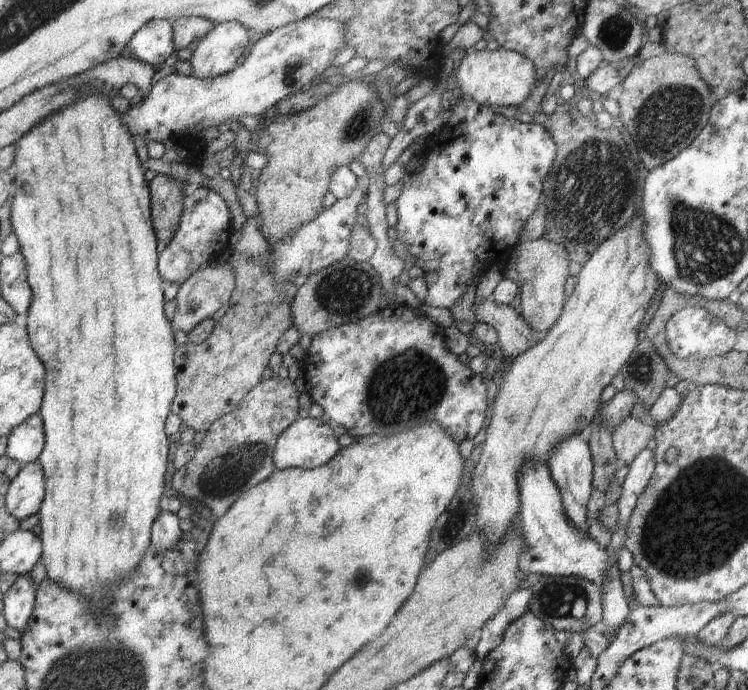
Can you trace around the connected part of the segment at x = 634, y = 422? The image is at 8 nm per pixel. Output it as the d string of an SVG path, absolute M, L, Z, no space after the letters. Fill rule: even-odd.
M631 414L626 417L616 428L613 428L611 441L617 458L624 460L628 465L636 455L646 449L647 442L654 438L656 425L634 418Z

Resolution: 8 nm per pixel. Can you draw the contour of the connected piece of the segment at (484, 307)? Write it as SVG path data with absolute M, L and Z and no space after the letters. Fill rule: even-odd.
M488 299L476 301L472 307L478 322L493 326L505 360L514 360L542 340L543 334L537 333L526 324L521 315L515 313L510 305L492 302Z

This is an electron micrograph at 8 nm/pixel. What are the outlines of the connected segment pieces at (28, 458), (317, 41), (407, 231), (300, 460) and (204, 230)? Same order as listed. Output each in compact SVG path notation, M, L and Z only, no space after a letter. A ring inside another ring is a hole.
M36 415L28 417L7 436L6 455L18 460L22 466L38 460L45 445L45 430L42 419Z
M310 16L294 21L286 26L266 33L254 46L243 64L233 68L226 74L211 78L199 79L192 75L185 76L173 73L161 78L153 86L148 96L140 96L133 102L126 114L122 116L124 126L130 131L134 141L142 144L148 142L165 143L169 138L178 138L188 129L202 126L203 130L210 126L226 128L230 122L238 121L240 116L258 116L272 108L278 101L294 94L306 84L320 80L320 75L332 66L334 57L347 46L343 39L343 24L332 19L318 19Z
M465 97L463 99L460 104L451 109L455 120L447 129L447 133L445 132L446 128L442 128L442 132L436 132L425 140L425 151L421 154L422 168L412 174L405 173L400 196L395 201L398 221L392 230L392 234L406 244L408 252L416 258L415 265L426 272L426 276L423 276L423 279L427 282L427 297L423 300L423 304L438 309L452 308L464 296L466 288L475 279L478 280L486 272L487 268L494 265L503 266L508 262L513 250L521 242L520 235L526 221L537 211L542 203L544 178L546 178L548 171L552 168L557 153L556 143L550 133L544 128L544 125L534 121L522 123L518 119L511 119L504 117L500 113L494 113L489 106L482 106L472 99Z
M299 417L278 437L273 461L276 470L294 467L313 469L325 465L340 449L332 423L323 423L321 419L312 417Z
M198 187L190 196L184 197L183 213L173 239L159 253L158 270L165 285L174 282L181 285L202 266L216 260L230 247L232 235L229 208L216 191Z

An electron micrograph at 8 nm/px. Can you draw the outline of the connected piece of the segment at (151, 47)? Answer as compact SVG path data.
M154 19L140 27L127 44L125 54L137 58L152 68L164 64L176 52L173 26L169 20Z

